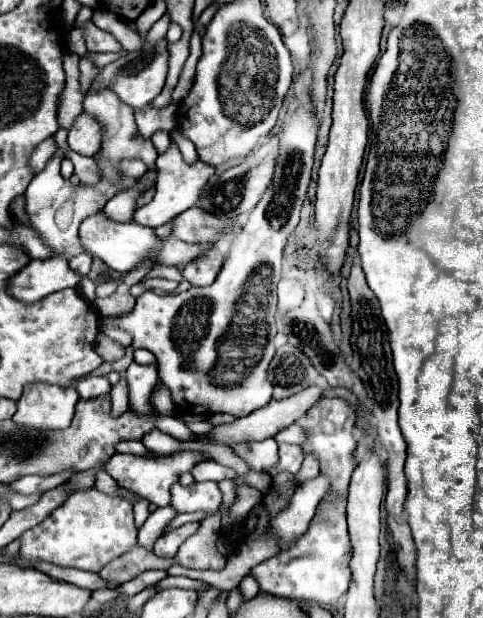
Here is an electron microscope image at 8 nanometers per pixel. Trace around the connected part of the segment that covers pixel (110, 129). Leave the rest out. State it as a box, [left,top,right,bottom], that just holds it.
[84,89,158,181]

